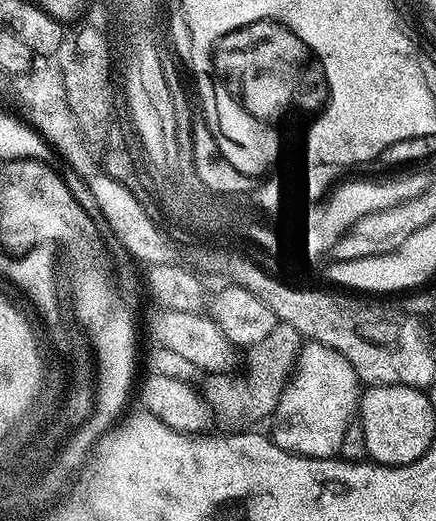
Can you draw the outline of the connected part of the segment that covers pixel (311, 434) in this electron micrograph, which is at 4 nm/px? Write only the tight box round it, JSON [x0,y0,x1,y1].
[269,342,361,459]

